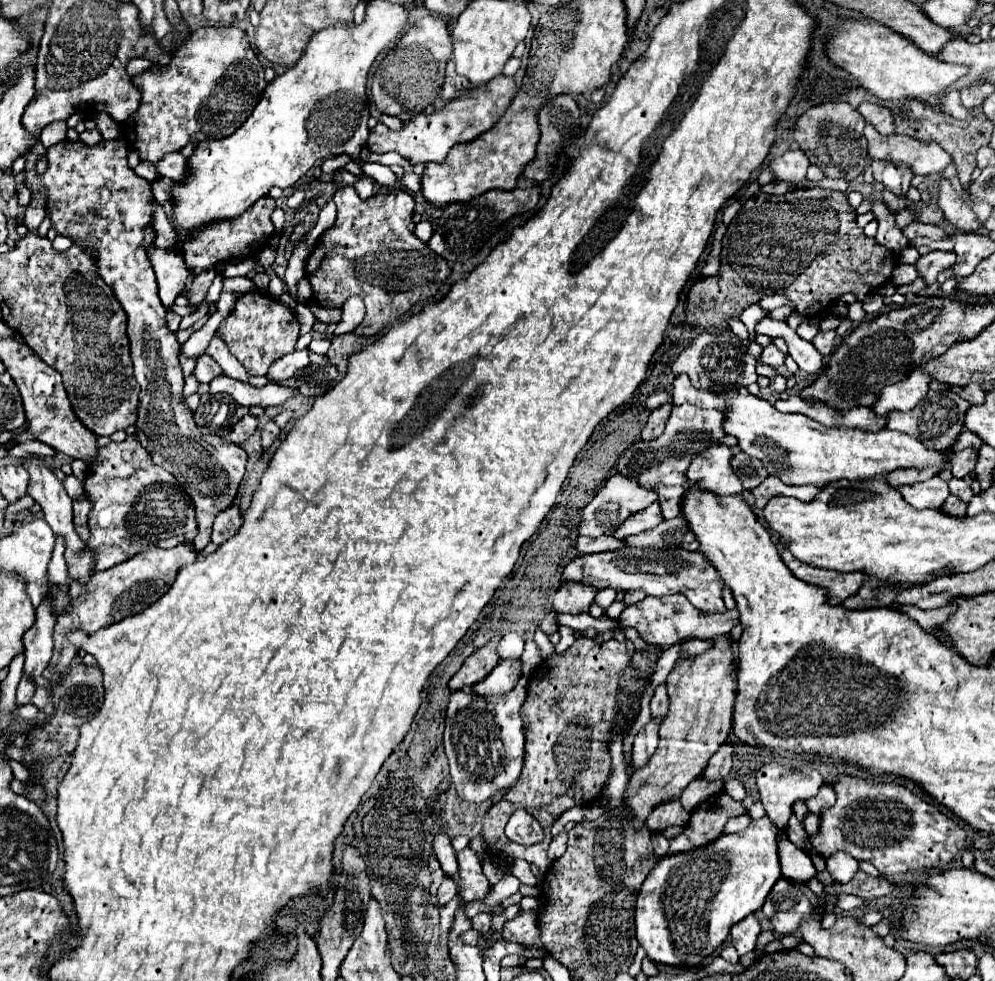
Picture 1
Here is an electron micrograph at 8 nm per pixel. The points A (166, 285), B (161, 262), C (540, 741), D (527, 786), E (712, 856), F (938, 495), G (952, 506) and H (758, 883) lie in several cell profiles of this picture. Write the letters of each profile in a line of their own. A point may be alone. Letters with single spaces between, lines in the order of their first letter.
A B
C D
E H
F
G

